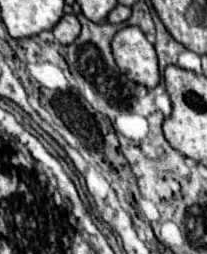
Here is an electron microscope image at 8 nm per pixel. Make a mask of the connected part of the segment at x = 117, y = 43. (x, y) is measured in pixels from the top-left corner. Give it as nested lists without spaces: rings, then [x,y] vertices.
[[[124,27],[112,41],[112,53],[120,71],[134,83],[156,87],[160,83],[160,69],[154,45],[138,27]]]

